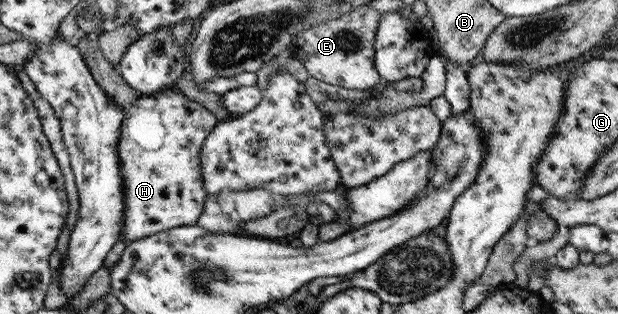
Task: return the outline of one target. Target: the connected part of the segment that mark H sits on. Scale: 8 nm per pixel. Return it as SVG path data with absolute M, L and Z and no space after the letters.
M170 86L135 99L122 113L116 148L124 190L121 238L128 244L176 226L196 225L206 197L200 150L217 119Z

